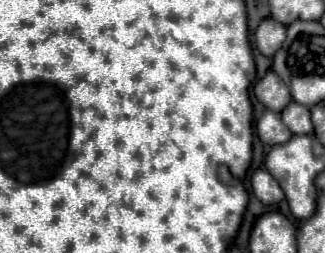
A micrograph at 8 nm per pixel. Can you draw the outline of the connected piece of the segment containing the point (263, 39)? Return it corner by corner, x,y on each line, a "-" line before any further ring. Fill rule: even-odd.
272,17
264,19
256,29
256,47
264,57
274,57
274,53
282,47
282,41
286,39
286,27

